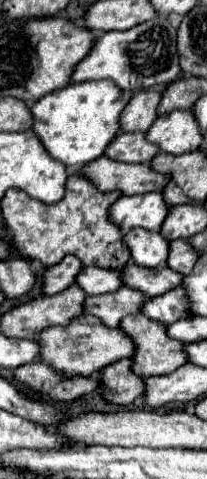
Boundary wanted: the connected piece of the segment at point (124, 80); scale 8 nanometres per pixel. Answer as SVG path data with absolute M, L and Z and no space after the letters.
M154 16L124 32L104 32L82 62L76 64L72 82L112 80L124 92L144 90L156 84L170 84L180 76L176 54L176 28L162 16Z

